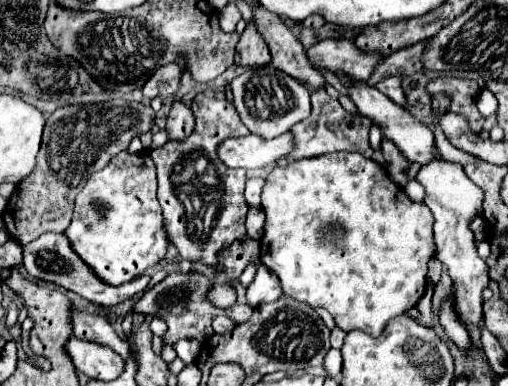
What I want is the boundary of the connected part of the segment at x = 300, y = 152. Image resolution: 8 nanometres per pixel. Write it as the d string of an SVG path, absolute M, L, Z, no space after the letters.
M318 88L318 90L312 92L312 114L306 120L298 122L290 130L292 136L294 136L294 150L286 158L280 158L276 164L278 166L288 166L294 160L320 156L320 154L328 154L328 152L340 152L340 150L358 152L358 154L370 158L372 156L372 148L368 144L370 126L372 126L372 122L368 118L346 114L338 100L330 98L324 88Z

